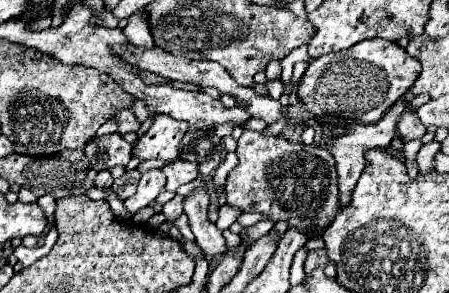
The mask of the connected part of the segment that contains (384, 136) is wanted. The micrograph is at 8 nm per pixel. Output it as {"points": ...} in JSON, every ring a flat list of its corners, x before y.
{"points":[[400,98,382,120,374,122,374,124,346,124,348,128,348,136,332,136,332,132,328,132,328,128,322,128,324,132,324,140,326,140,326,148,330,148,332,156,336,158,338,164,338,180,340,180,340,202,342,206,348,204,348,198,352,196,352,188,356,186,360,172,364,168,364,152,372,150,372,148,386,148,390,146,390,142,396,136,396,124,402,118,402,114,406,112,406,102]]}

